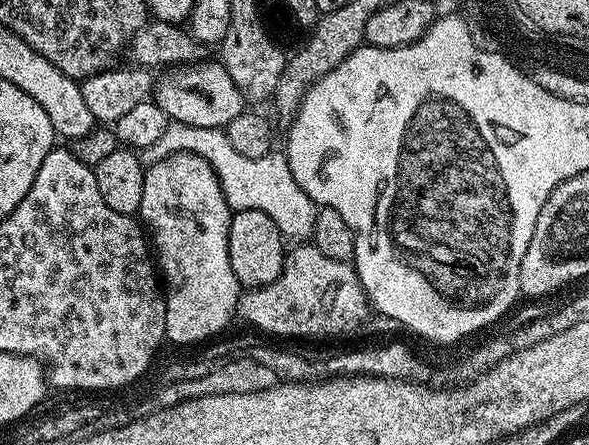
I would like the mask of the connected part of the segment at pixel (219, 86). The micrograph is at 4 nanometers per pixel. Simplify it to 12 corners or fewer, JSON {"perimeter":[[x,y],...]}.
{"perimeter":[[220,62],[156,80],[151,99],[174,123],[224,129],[245,96]]}

